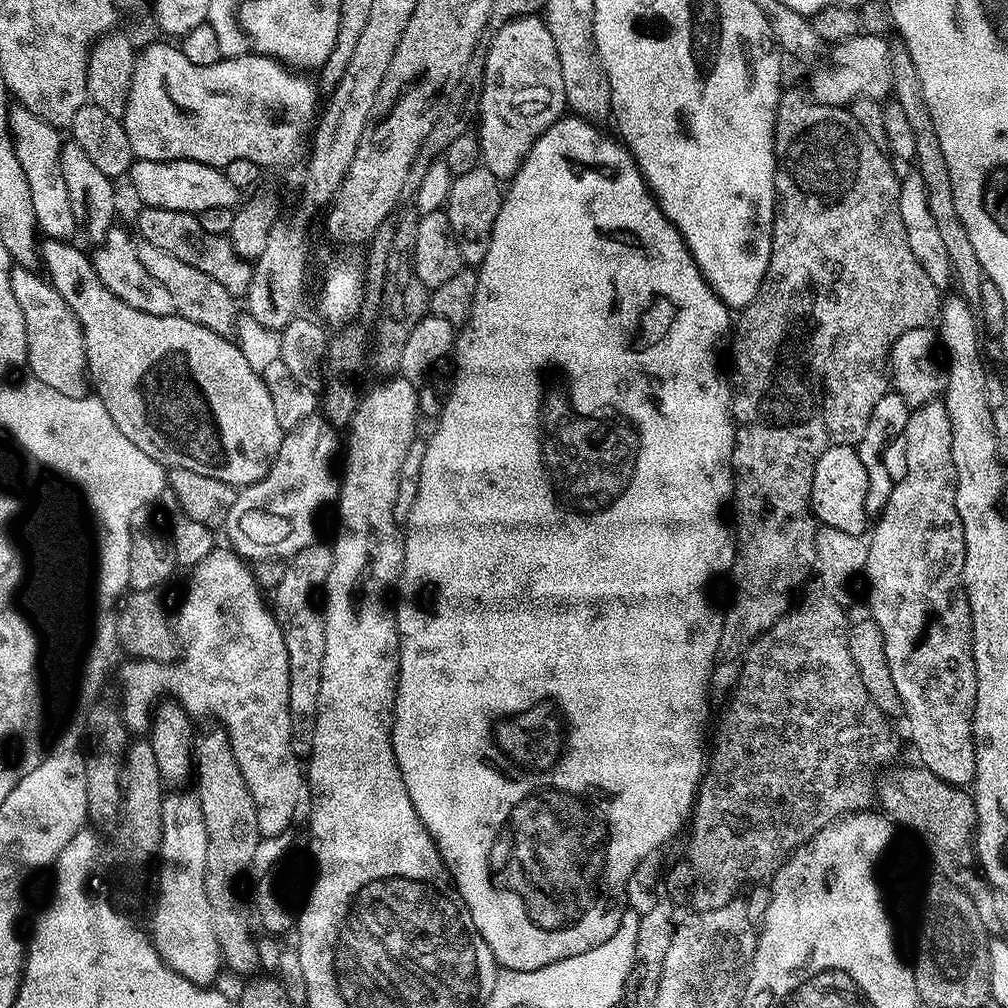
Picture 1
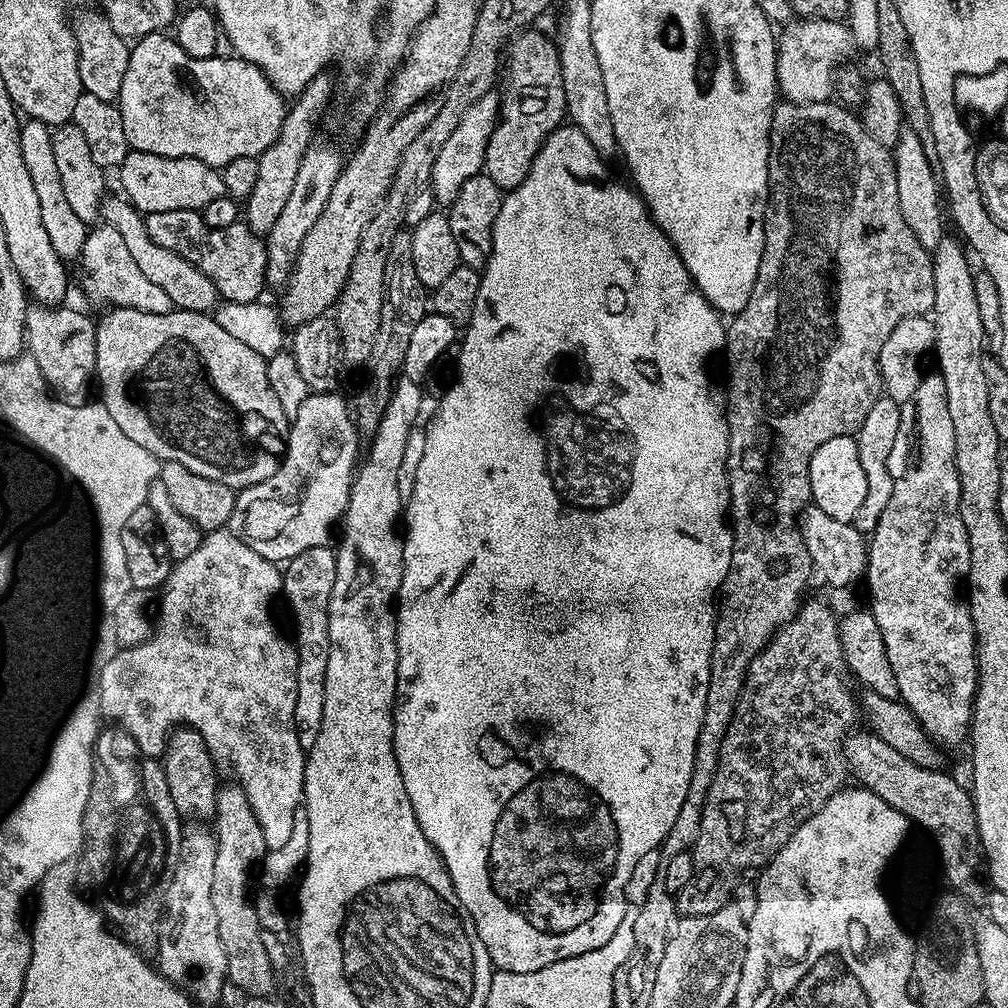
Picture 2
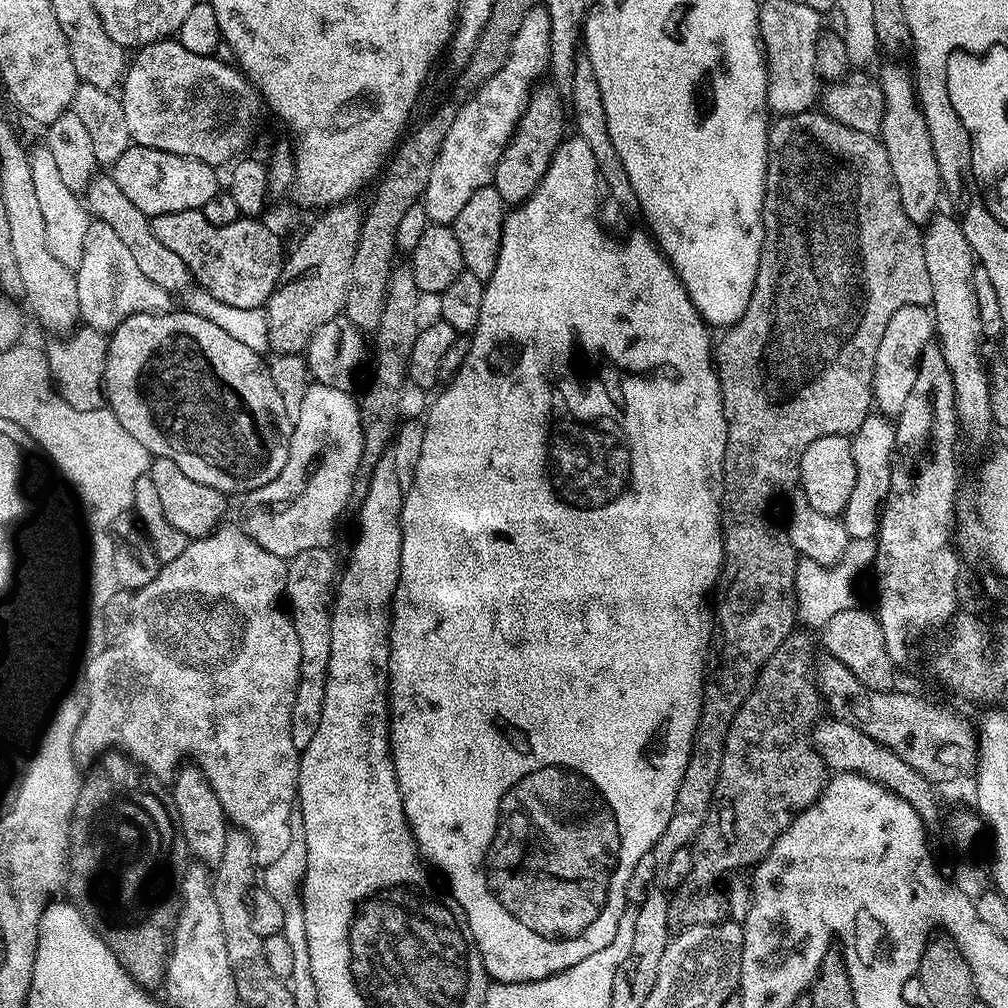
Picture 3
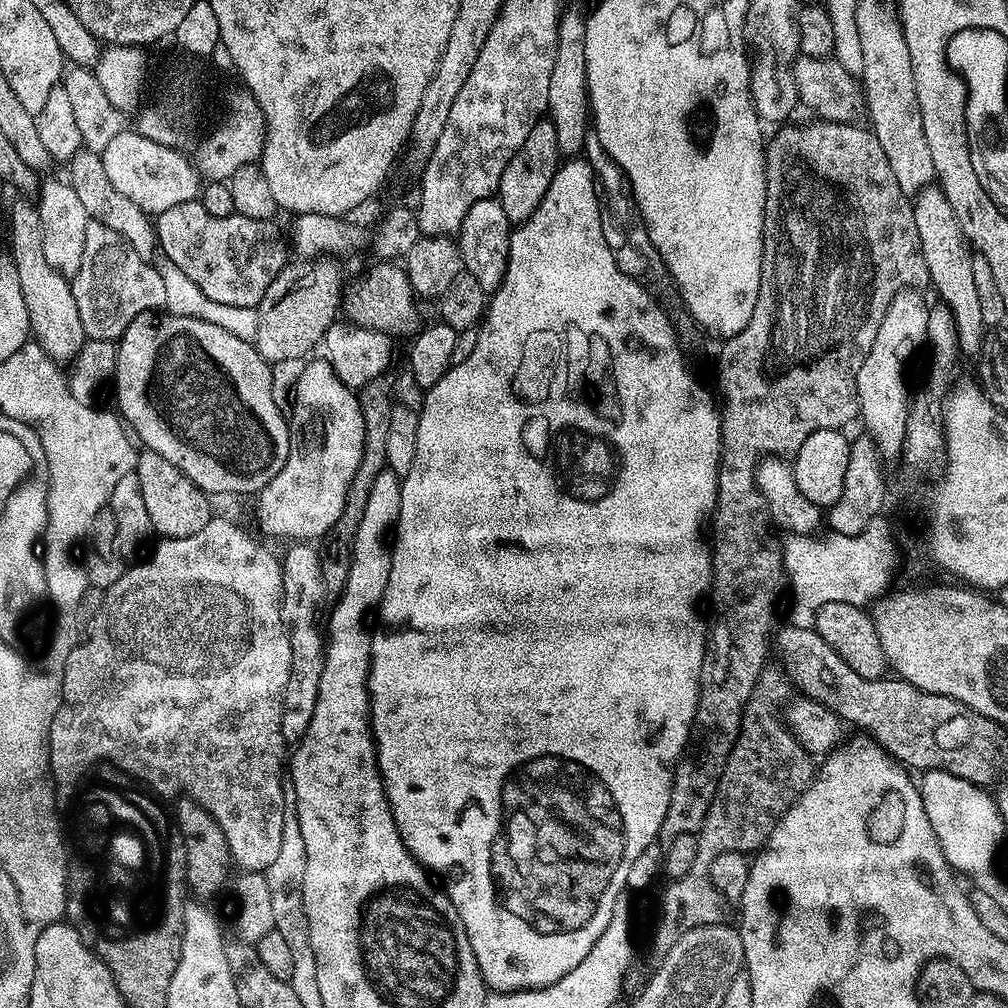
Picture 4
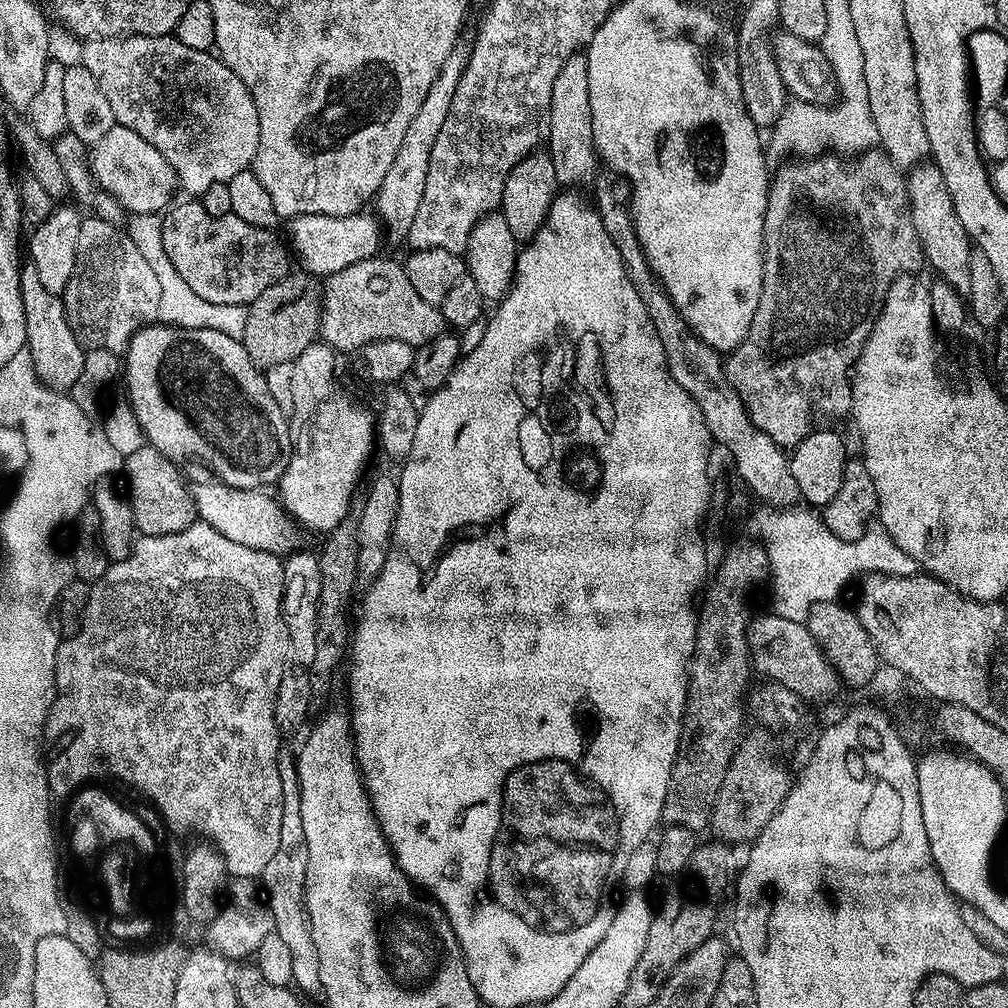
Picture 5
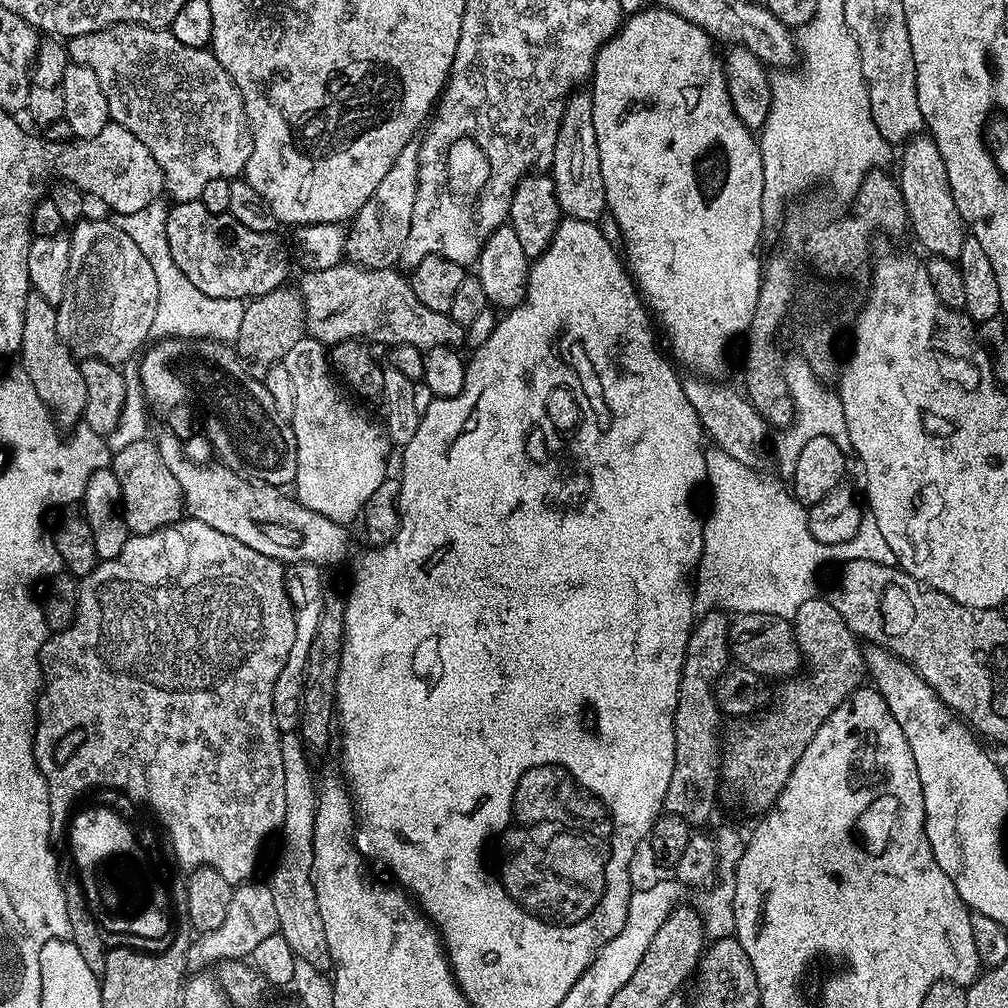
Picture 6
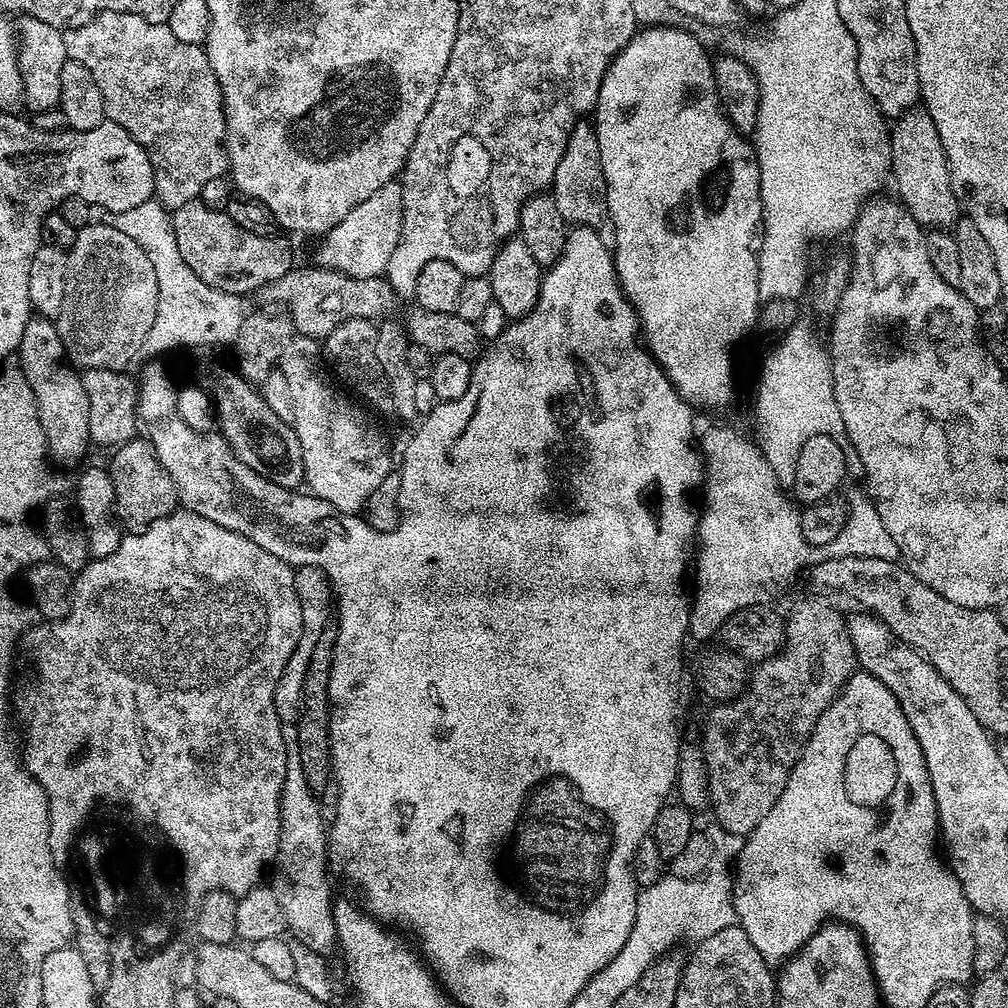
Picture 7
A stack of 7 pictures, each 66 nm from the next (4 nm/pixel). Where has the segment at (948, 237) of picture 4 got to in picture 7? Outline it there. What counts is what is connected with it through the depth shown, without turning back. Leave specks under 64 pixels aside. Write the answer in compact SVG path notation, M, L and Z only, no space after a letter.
M922 106L910 107L891 125L890 135L892 138L891 179L896 180L897 186L900 187L899 203L903 204L904 209L925 229L951 229L961 215L962 209L956 201L956 195L952 193L946 150L942 150L942 138L938 138L938 126L934 126L934 118L930 118L930 114Z

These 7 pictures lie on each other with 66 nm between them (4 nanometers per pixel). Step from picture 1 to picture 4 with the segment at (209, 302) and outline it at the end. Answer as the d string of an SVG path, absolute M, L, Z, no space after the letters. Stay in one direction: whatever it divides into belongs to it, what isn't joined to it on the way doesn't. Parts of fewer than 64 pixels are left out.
M81 148L72 156L68 162L68 167L70 167L69 184L81 200L81 205L85 207L88 218L101 222L102 226L107 226L115 233L122 235L124 240L132 245L139 257L151 261L158 248L155 225L151 222L149 215L141 210L140 206L135 205L130 198L126 198L114 189L110 183L110 178L106 175L103 157L97 152Z

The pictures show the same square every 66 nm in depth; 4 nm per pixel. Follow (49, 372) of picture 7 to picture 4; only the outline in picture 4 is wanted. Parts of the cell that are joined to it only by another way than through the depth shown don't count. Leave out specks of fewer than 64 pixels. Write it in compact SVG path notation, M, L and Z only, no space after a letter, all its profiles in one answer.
M20 198L12 208L12 221L8 228L8 244L12 247L10 259L16 265L18 286L22 286L22 302L26 302L31 339L42 346L42 350L52 361L71 362L82 350L86 337L82 330L82 320L78 318L69 277L58 274L58 270L54 270L54 266L46 262L46 253L42 251L39 207Z

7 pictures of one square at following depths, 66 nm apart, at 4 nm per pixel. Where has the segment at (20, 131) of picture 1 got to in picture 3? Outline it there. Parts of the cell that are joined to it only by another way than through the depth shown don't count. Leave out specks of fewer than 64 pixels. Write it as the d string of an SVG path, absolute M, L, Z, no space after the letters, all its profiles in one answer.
M46 142L31 145L28 153L30 162L30 182L34 182L34 191L38 197L42 218L46 225L46 246L50 246L50 254L62 262L62 266L76 269L82 262L82 245L86 243L86 230L90 223L90 215L85 201L77 193L64 185L54 154Z

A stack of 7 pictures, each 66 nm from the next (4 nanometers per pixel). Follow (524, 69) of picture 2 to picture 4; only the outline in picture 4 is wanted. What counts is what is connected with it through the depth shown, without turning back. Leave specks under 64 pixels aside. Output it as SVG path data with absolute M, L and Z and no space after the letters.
M542 118L530 130L526 142L510 158L506 170L502 170L500 187L498 189L498 199L502 210L506 210L508 223L513 226L519 226L538 210L546 190L550 190L550 182L554 182L556 169L562 163L560 151L557 150L558 134L554 134L554 126L551 119Z

